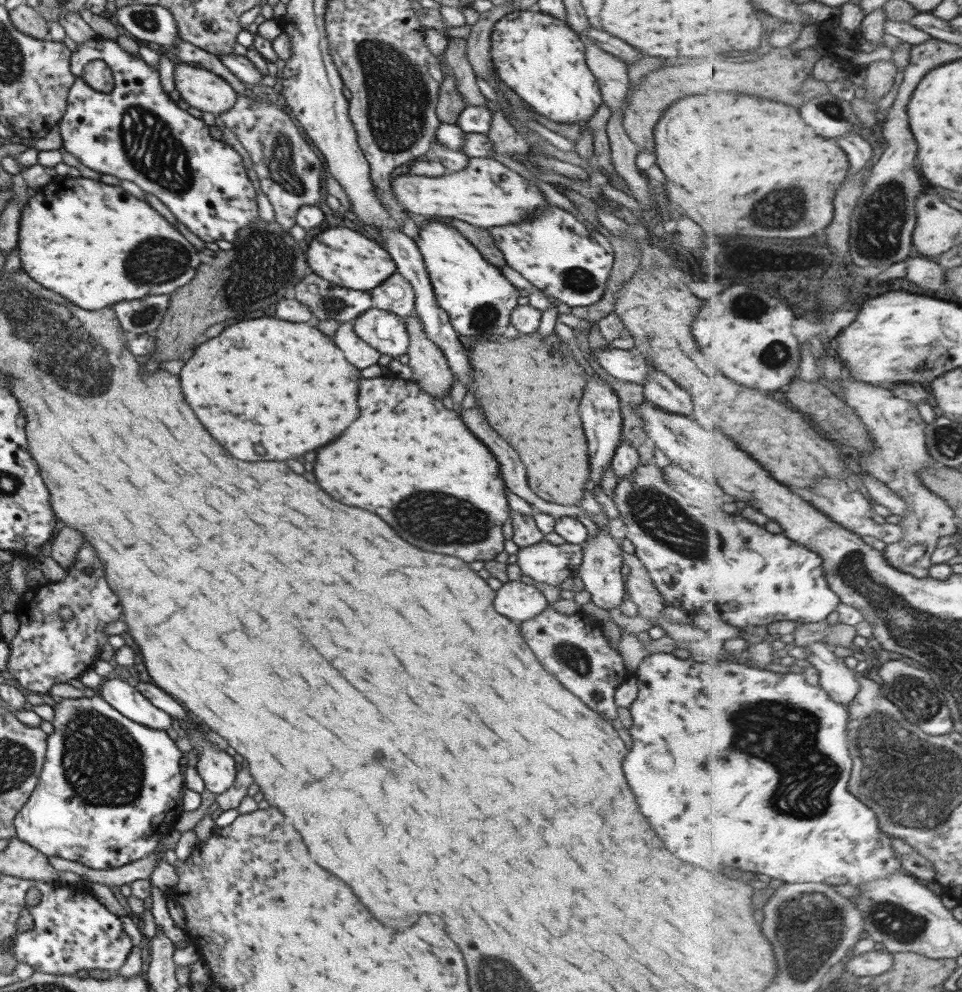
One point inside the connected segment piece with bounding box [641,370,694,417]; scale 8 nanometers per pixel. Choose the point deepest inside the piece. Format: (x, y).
(659, 389)

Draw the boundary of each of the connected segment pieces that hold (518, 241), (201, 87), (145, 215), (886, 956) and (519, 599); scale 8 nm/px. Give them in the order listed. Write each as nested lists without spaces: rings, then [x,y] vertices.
[[[548,206],[538,218],[506,226],[488,229],[494,243],[504,255],[506,264],[520,272],[526,280],[544,291],[551,298],[563,303],[564,307],[590,306],[598,302],[605,292],[608,277],[613,265],[613,248],[609,239],[601,233],[588,230],[570,212],[556,206]]]
[[[175,64],[174,84],[181,100],[202,113],[227,112],[238,96],[226,80],[201,67],[195,68],[193,64]]]
[[[56,176],[51,183],[39,187],[37,193],[20,208],[18,256],[24,272],[34,282],[54,290],[84,310],[100,310],[117,302],[156,294],[171,295],[195,277],[202,263],[198,250],[174,224],[164,220],[152,206],[136,200],[120,186],[108,186],[90,178]]]
[[[886,950],[869,951],[864,954],[858,954],[846,963],[846,971],[856,973],[862,976],[880,976],[888,970],[893,970],[896,966],[896,957],[894,953]]]
[[[509,581],[495,592],[496,612],[519,623],[534,618],[548,604],[548,600],[537,587],[521,581]]]

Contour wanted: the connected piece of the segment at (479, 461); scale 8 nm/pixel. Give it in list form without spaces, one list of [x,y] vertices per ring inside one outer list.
[[[398,376],[362,380],[358,398],[358,420],[352,422],[334,444],[318,450],[314,464],[318,486],[346,506],[364,508],[378,514],[406,542],[422,550],[456,556],[466,563],[493,560],[504,551],[502,525],[510,519],[511,512],[506,498],[507,489],[498,476],[496,460],[492,454],[488,454],[488,448],[464,426],[464,422],[452,410],[448,410],[441,399],[420,390],[416,382]]]

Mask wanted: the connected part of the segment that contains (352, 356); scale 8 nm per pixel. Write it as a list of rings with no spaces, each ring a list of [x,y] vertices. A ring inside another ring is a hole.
[[[354,320],[340,322],[334,333],[334,342],[346,354],[348,362],[360,370],[376,365],[381,356],[377,351],[371,351],[369,344],[354,332]]]

